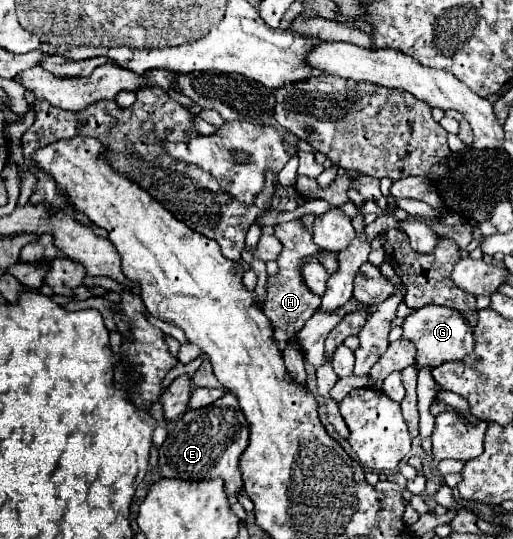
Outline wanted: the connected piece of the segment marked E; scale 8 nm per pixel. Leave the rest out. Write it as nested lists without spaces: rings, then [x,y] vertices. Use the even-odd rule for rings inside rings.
[[[226,392],[214,404],[204,406],[202,410],[188,410],[182,418],[178,418],[174,430],[168,434],[164,444],[160,446],[158,470],[164,478],[180,478],[180,480],[224,480],[224,492],[228,496],[238,494],[244,486],[240,474],[240,454],[244,454],[250,438],[250,426],[240,410],[238,398],[232,392]]]

